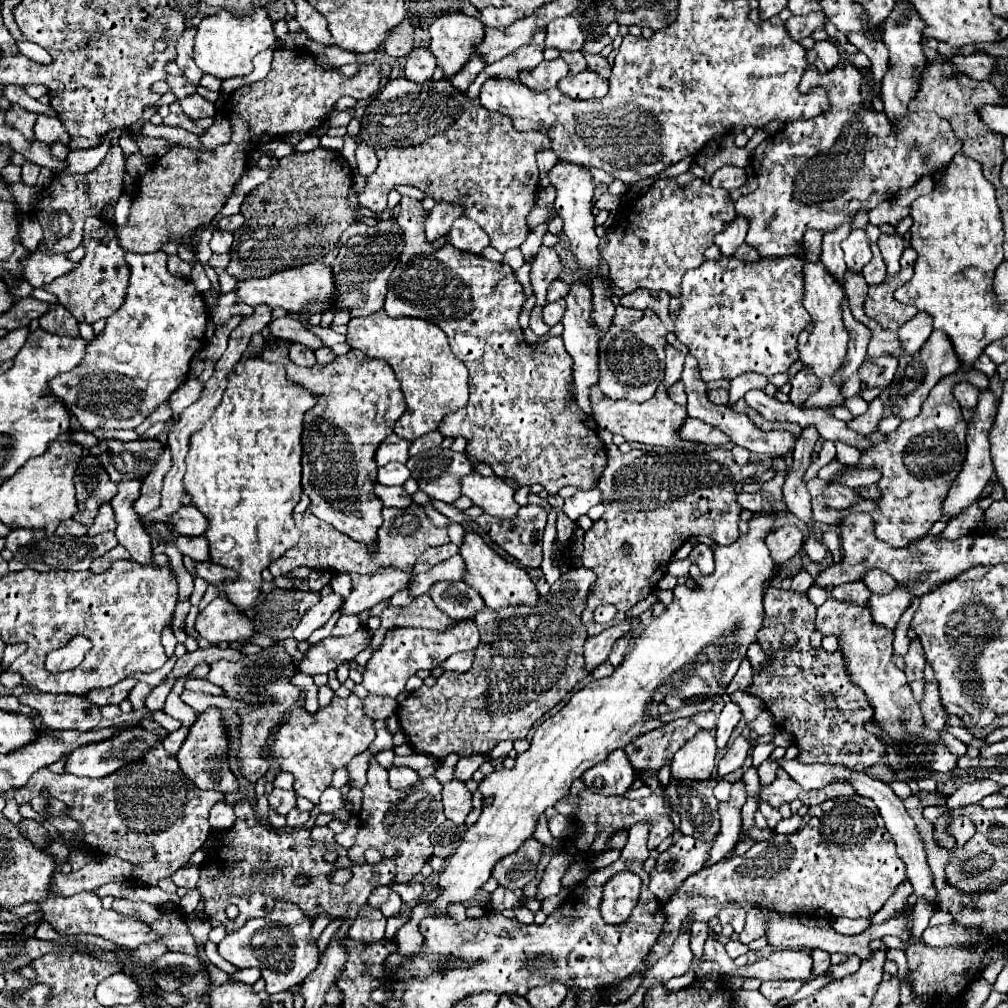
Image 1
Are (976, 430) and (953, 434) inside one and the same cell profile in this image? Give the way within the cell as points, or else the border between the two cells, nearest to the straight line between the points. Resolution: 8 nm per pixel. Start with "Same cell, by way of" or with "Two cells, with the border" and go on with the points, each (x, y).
Two cells, with the border (942, 513), (942, 504), (949, 494), (953, 481), (961, 472), (965, 457), (967, 456), (966, 432), (968, 423)

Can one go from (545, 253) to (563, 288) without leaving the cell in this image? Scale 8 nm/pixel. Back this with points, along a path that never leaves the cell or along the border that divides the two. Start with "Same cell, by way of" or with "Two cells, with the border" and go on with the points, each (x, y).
Two cells, with the border (548, 302), (546, 298), (547, 291), (549, 290), (549, 285), (553, 283), (554, 280), (560, 279)

